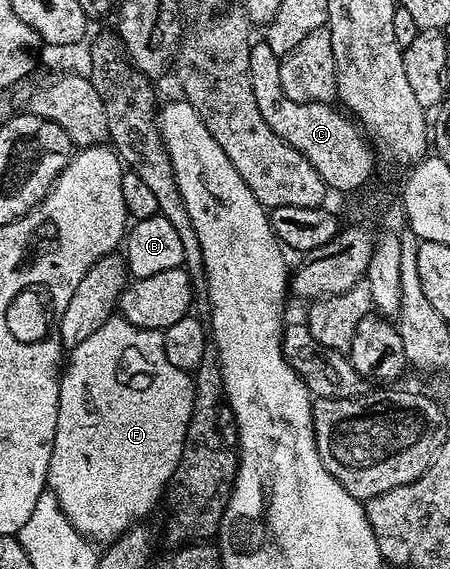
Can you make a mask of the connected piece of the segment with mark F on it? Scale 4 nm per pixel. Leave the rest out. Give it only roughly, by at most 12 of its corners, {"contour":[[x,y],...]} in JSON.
{"contour":[[111,317],[68,352],[48,490],[90,541],[170,486],[193,381]]}

